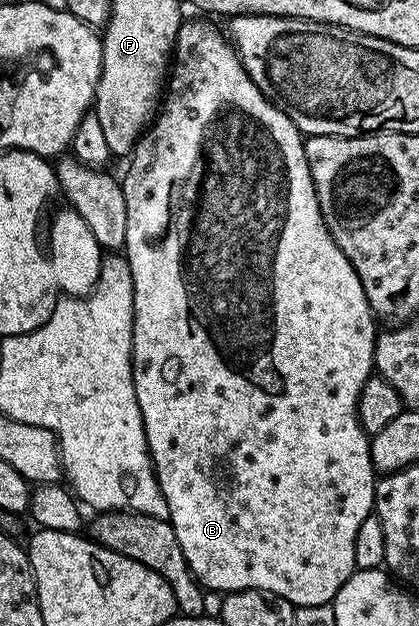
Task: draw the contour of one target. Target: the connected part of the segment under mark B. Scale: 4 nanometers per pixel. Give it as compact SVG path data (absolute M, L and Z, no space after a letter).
M196 17L181 22L176 38L176 50L170 64L170 78L166 84L166 94L162 100L162 110L152 121L152 126L141 135L127 160L128 172L122 175L122 186L126 197L126 241L122 251L126 256L130 271L132 273L132 284L134 285L134 329L132 330L132 376L136 386L138 407L142 409L142 425L146 429L146 441L148 452L152 458L152 468L156 470L156 480L162 489L162 497L168 506L167 520L172 524L174 537L178 537L178 545L182 545L182 557L186 557L188 568L201 587L209 592L220 591L227 593L231 591L256 590L267 595L275 595L285 598L297 609L304 606L322 606L331 604L333 597L346 585L346 581L357 570L354 561L354 537L358 537L358 528L362 521L366 521L368 515L373 514L376 506L376 485L378 476L372 468L370 457L370 437L362 429L360 418L356 410L362 389L366 381L374 374L376 362L376 337L378 334L378 320L372 314L372 307L368 303L366 293L362 289L362 281L358 281L358 273L354 273L354 265L338 249L334 237L330 237L328 227L324 224L324 218L318 205L318 197L314 189L314 181L310 177L310 165L306 161L304 152L305 136L290 121L290 117L282 109L267 99L254 85L254 81L246 73L246 69L240 60L240 54L232 46L229 36L223 30L220 31L212 22L204 17Z

